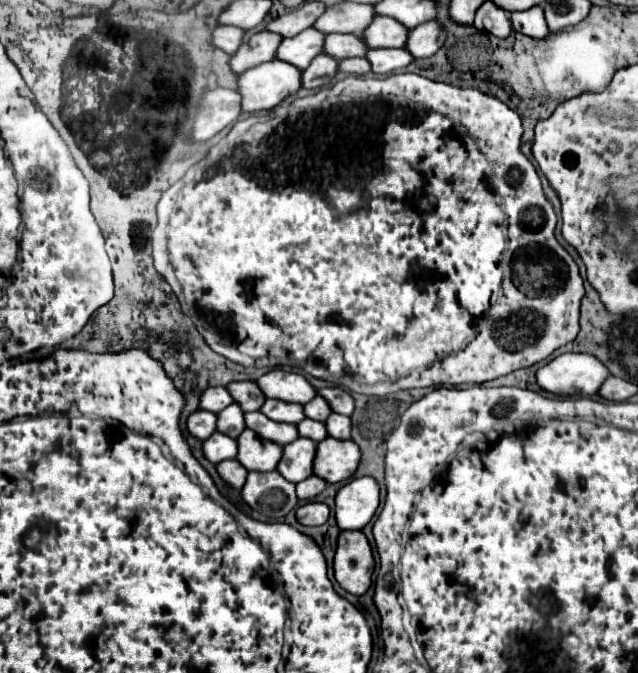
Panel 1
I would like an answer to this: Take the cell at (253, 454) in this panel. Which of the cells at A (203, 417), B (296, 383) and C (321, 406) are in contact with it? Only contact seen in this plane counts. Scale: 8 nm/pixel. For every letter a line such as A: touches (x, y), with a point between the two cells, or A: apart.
A: apart
B: apart
C: apart

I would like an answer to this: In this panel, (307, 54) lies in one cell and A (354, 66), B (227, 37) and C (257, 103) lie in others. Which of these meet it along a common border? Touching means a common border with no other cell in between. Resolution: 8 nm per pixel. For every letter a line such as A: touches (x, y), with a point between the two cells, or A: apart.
A: apart
B: apart
C: touches (289, 62)

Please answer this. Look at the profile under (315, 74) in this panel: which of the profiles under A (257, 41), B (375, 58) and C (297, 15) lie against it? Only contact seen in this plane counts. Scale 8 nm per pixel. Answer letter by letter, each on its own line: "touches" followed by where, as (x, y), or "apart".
A: apart
B: apart
C: apart

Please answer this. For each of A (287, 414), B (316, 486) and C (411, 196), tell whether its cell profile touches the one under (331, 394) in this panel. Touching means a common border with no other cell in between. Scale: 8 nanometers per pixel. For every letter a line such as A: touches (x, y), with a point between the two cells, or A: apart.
A: apart
B: apart
C: touches (342, 387)

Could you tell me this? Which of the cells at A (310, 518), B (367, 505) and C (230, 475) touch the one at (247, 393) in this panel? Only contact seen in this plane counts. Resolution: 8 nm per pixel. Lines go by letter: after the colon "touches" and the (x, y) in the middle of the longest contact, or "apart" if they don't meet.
A: apart
B: apart
C: apart

